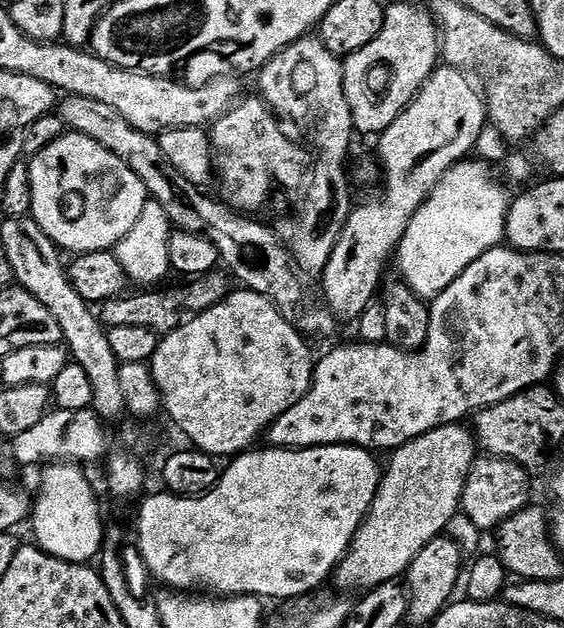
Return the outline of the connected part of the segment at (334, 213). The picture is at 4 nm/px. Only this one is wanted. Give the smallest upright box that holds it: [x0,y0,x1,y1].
[257,35,356,275]

